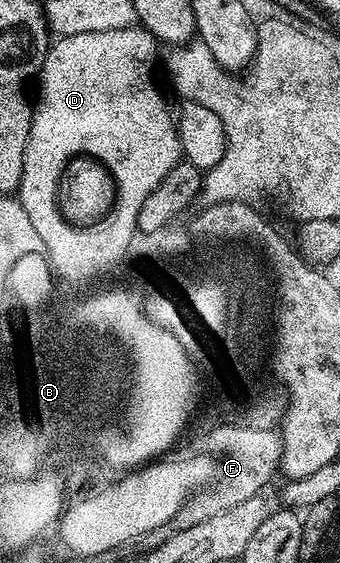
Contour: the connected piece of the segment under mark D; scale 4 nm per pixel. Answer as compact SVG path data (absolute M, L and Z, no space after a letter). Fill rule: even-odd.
M139 25L130 27L119 27L113 31L103 31L102 33L74 33L73 35L59 36L49 46L48 56L44 59L44 66L38 72L38 80L40 79L40 100L34 103L32 107L32 124L30 125L28 140L24 143L24 164L22 165L22 177L20 178L20 186L18 188L18 198L22 205L22 209L26 211L30 222L34 225L35 232L42 237L45 246L45 255L48 262L51 263L51 268L57 276L60 275L64 279L92 279L96 274L107 272L114 254L119 254L120 247L124 247L126 242L125 235L128 232L129 218L133 215L134 209L137 209L145 204L146 197L150 197L150 193L154 193L154 189L158 189L158 185L166 177L166 173L170 173L170 169L174 169L174 165L181 162L182 152L180 150L180 137L178 134L177 124L174 122L174 115L168 112L168 103L164 100L162 92L156 88L156 79L152 76L152 70L156 67L156 47L158 48L157 40L152 38L149 31L145 31ZM77 157L87 157L102 163L107 168L109 174L115 180L115 202L113 211L110 215L112 219L112 239L108 239L108 235L104 231L96 231L91 226L73 226L68 223L60 214L58 206L58 184L64 168L72 159Z

